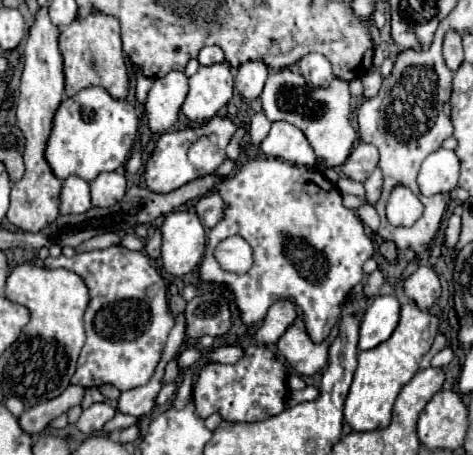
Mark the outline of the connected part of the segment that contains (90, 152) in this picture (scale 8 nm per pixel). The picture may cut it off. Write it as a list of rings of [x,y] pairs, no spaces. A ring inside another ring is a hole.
[[[85,88],[59,104],[53,116],[53,130],[47,138],[45,160],[59,180],[75,174],[91,182],[101,172],[113,172],[127,162],[139,128],[137,122],[135,108],[129,102],[111,98],[103,88]]]

